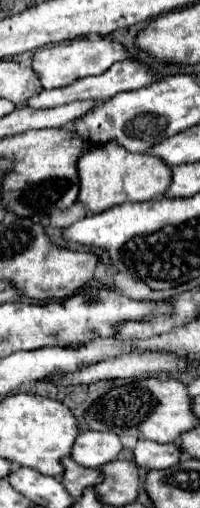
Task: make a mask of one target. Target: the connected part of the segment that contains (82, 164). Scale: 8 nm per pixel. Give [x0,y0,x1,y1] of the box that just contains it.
[78,142,170,214]

